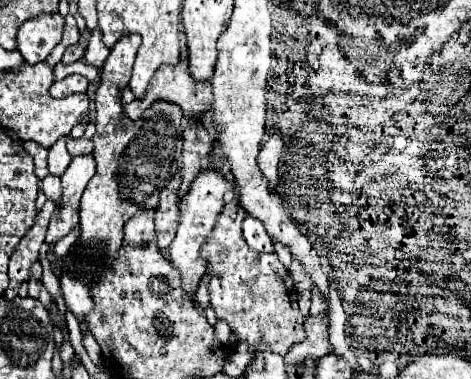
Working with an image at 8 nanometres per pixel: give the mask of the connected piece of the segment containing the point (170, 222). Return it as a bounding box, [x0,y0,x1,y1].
[156,173,182,251]

